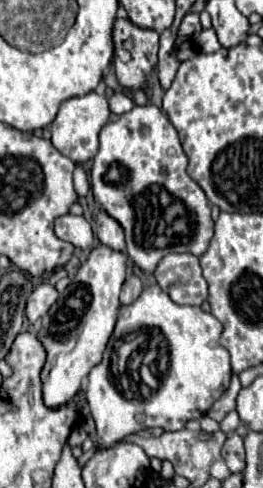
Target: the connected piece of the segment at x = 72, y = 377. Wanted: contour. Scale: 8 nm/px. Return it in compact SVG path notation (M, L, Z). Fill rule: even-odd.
M107 245L93 247L87 261L71 279L67 289L59 295L55 305L35 325L35 333L47 351L47 361L41 373L43 401L47 407L61 407L81 389L87 373L99 365L103 349L113 333L119 291L127 277L127 253L115 251Z

